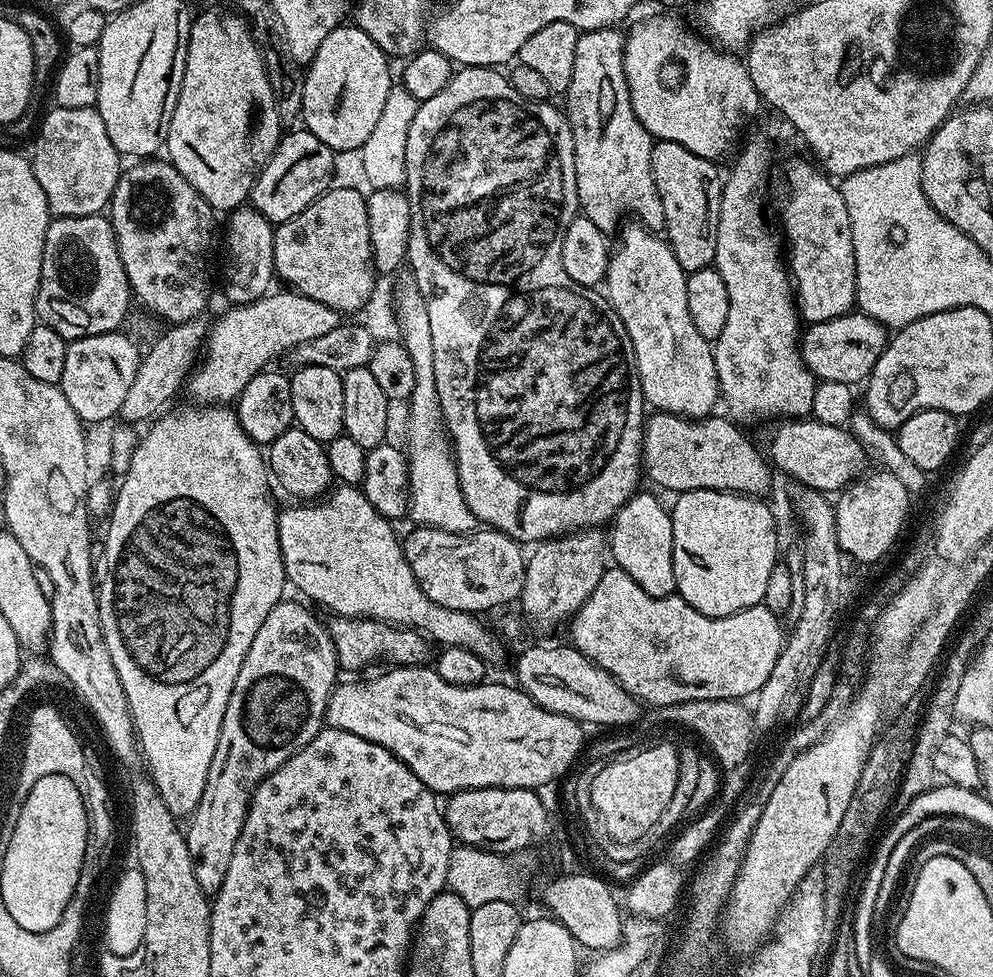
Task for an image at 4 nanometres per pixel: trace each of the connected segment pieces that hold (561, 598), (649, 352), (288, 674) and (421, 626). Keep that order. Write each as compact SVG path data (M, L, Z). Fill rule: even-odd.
M585 528L578 532L570 532L566 536L554 536L550 540L541 540L539 543L535 545L536 548L533 552L529 551L526 556L526 563L524 566L524 585L522 586L522 594L520 595L518 604L519 607L524 607L523 615L526 617L528 615L528 620L533 624L536 628L556 628L560 623L571 621L572 617L579 612L580 607L586 603L586 601L590 598L590 594L594 590L594 586L598 586L598 582L602 578L602 574L604 573L604 569L606 567L606 561L604 561L604 556L606 560L606 536L600 528Z
M639 222L628 223L619 229L620 241L617 244L615 241L608 258L606 295L618 318L622 318L626 334L630 334L645 405L658 412L673 412L689 420L703 420L713 415L715 408L712 407L721 399L720 383L716 377L713 345L702 338L702 334L698 334L694 318L690 318L690 306L686 306L687 275L682 266L678 266L678 258L674 258L674 250L663 235Z
M287 600L272 607L270 614L266 614L266 622L262 622L262 626L258 626L258 634L254 634L254 642L242 662L242 670L238 670L238 678L222 718L222 730L210 762L206 790L202 790L198 806L190 813L188 828L186 824L194 878L198 878L198 886L202 886L206 894L215 894L226 878L226 870L230 870L230 858L234 854L238 834L242 834L252 793L270 773L277 772L325 727L328 699L338 683L338 661L331 631L311 612L313 609L307 603L295 604Z
M336 486L331 489L323 497L325 498L321 504L312 504L316 502L300 502L297 508L288 508L279 513L280 517L280 553L284 559L284 575L286 577L287 583L292 584L301 592L304 597L307 598L313 605L321 604L324 608L329 608L332 614L336 616L359 616L366 620L383 620L385 624L394 624L397 626L407 626L420 633L421 636L427 638L429 641L435 642L437 640L437 645L443 646L445 648L461 648L462 650L474 650L474 654L478 654L478 658L484 660L485 665L492 666L496 664L504 656L504 644L505 641L501 639L495 631L492 632L483 624L481 617L475 612L463 612L462 610L450 610L449 608L443 608L438 606L430 598L426 598L426 594L418 586L418 582L414 578L414 574L410 570L408 565L408 559L404 556L404 550L401 541L396 540L396 532L393 525L383 516L378 514L378 510L374 510L374 506L370 506L370 502L365 498L363 491L356 486Z

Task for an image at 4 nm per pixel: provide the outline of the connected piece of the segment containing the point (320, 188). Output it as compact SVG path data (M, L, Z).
M306 130L299 131L292 132L289 136L288 133L281 135L280 145L264 163L252 187L251 207L261 212L273 226L302 214L306 206L313 204L334 184L332 171L336 168L337 157L332 148L326 146L326 142L314 138L314 134Z

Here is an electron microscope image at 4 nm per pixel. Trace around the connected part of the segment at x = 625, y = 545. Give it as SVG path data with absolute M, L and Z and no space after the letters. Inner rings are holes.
M645 490L637 491L616 512L611 521L610 556L615 567L626 570L646 594L654 598L671 596L676 592L676 575L674 574L674 530L672 513L656 496Z

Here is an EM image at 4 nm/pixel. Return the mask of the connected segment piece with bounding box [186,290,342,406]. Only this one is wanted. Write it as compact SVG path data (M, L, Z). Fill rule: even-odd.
M272 290L267 295L249 304L229 307L229 312L216 325L211 325L210 331L207 333L206 347L203 349L202 359L186 384L187 391L192 391L192 396L197 400L197 402L195 401L197 405L231 405L240 399L247 383L271 365L268 364L271 360L276 360L279 356L287 357L300 344L312 342L342 324L341 313L336 312L330 306L326 306L309 296L303 296L302 293L295 290L283 291Z

